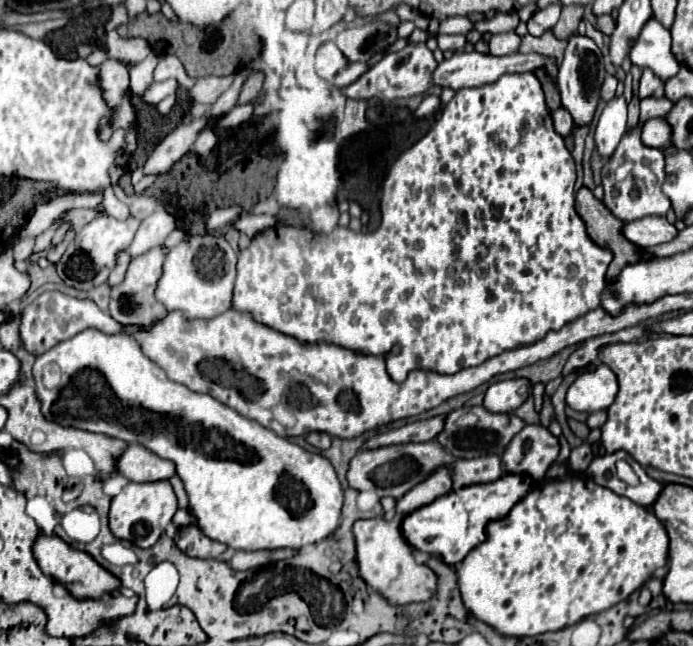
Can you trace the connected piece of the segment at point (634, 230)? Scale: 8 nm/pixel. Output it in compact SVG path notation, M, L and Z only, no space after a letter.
M646 216L640 220L624 222L622 234L634 246L648 248L662 242L670 242L676 236L676 228L662 216Z

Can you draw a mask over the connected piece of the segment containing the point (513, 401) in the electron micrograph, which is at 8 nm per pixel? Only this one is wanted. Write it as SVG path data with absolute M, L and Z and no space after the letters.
M526 378L494 382L484 396L484 408L490 412L514 412L530 394L530 382Z

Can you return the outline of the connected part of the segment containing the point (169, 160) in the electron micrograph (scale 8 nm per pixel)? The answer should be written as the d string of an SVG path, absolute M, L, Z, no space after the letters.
M210 116L194 118L188 126L176 126L166 138L162 138L144 164L144 176L170 170L170 166L192 148L196 136L206 128L206 120L210 120Z

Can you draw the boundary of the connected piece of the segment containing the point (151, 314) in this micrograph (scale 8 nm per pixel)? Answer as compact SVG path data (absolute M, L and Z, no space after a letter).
M152 248L150 252L138 256L130 262L124 282L112 288L112 296L110 296L112 318L116 318L120 324L140 324L144 328L150 328L152 322L166 316L166 308L154 296L158 278L162 274L162 262L164 262L164 250L162 248Z

